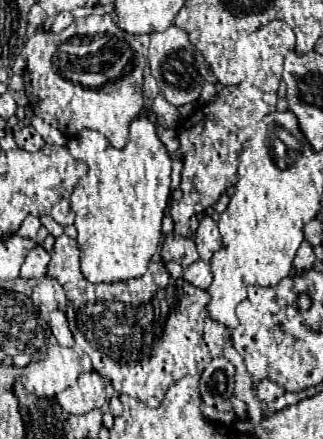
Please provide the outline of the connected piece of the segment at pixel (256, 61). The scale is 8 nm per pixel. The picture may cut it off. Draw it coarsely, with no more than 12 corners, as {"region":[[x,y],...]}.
{"region":[[282,20],[234,42],[246,80],[180,134],[174,232],[236,182],[252,126],[276,110],[296,36]]}

